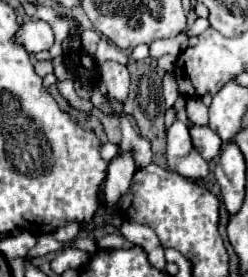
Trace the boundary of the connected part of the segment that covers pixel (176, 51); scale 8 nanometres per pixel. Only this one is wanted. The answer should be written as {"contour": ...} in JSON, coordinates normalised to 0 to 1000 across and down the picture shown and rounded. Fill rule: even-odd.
{"contour":[[[726,123],[710,137],[625,144],[609,159],[609,202],[617,209],[641,209],[657,195],[722,199],[758,170],[758,134],[726,134]]]}

